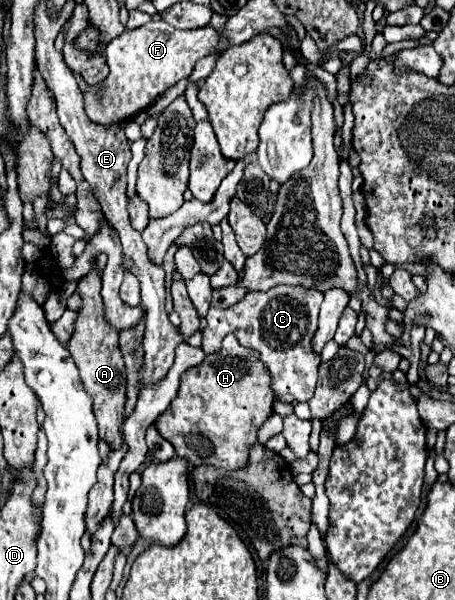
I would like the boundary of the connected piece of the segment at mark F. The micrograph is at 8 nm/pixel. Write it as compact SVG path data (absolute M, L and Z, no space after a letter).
M149 21L147 25L123 31L111 45L105 47L105 59L109 65L109 75L95 87L85 91L85 113L91 121L101 125L111 125L115 121L125 121L137 111L143 111L157 95L183 77L189 77L193 65L211 55L219 37L213 27L179 31L171 29L165 21Z

